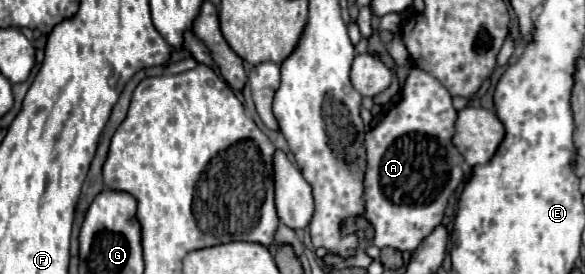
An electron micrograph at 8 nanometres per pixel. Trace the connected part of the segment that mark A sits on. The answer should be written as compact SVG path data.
M412 67L404 89L402 101L394 105L388 115L366 133L366 153L368 153L368 171L366 171L366 219L374 227L374 245L376 247L394 247L398 251L414 251L420 241L430 235L430 231L442 223L448 197L454 193L458 183L464 179L464 157L458 153L452 137L456 133L456 109L452 107L452 97L446 87L434 79L430 73Z

